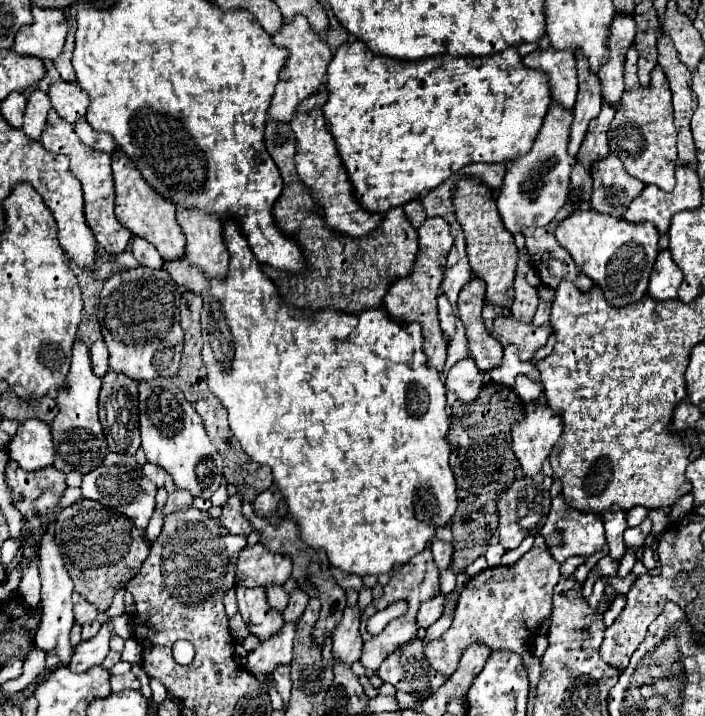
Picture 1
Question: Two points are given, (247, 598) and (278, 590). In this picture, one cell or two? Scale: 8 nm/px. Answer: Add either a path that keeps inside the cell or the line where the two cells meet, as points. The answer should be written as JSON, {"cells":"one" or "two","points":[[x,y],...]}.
{"cells":"two","points":[[265,587],[267,602],[270,604],[270,607],[273,607],[275,610],[278,610],[279,612],[282,612]]}

